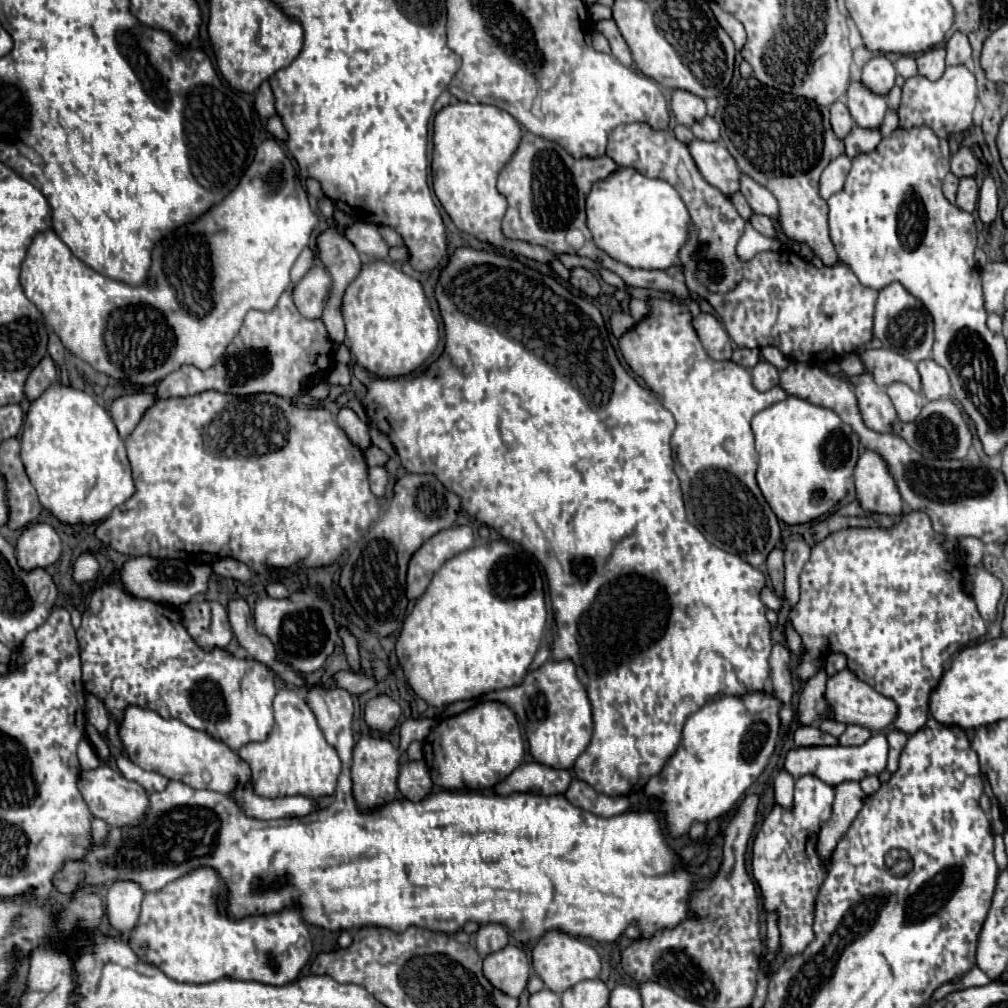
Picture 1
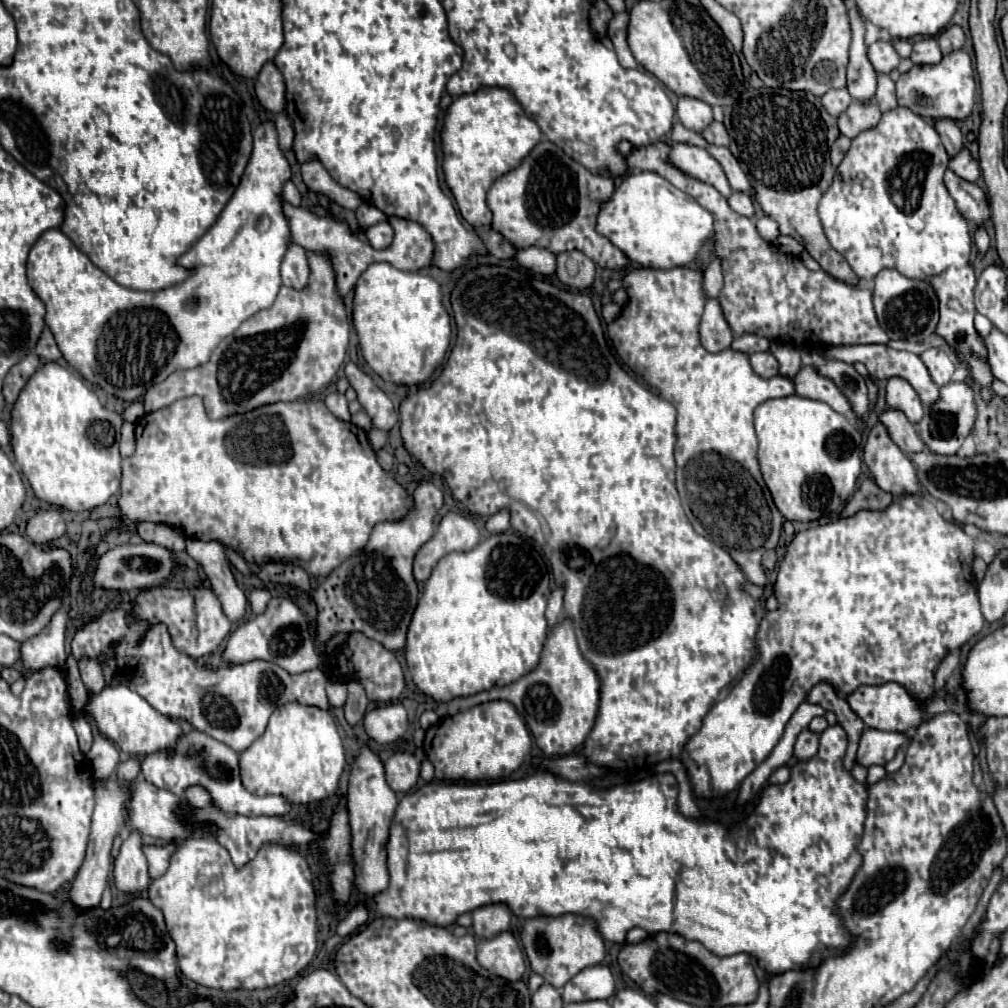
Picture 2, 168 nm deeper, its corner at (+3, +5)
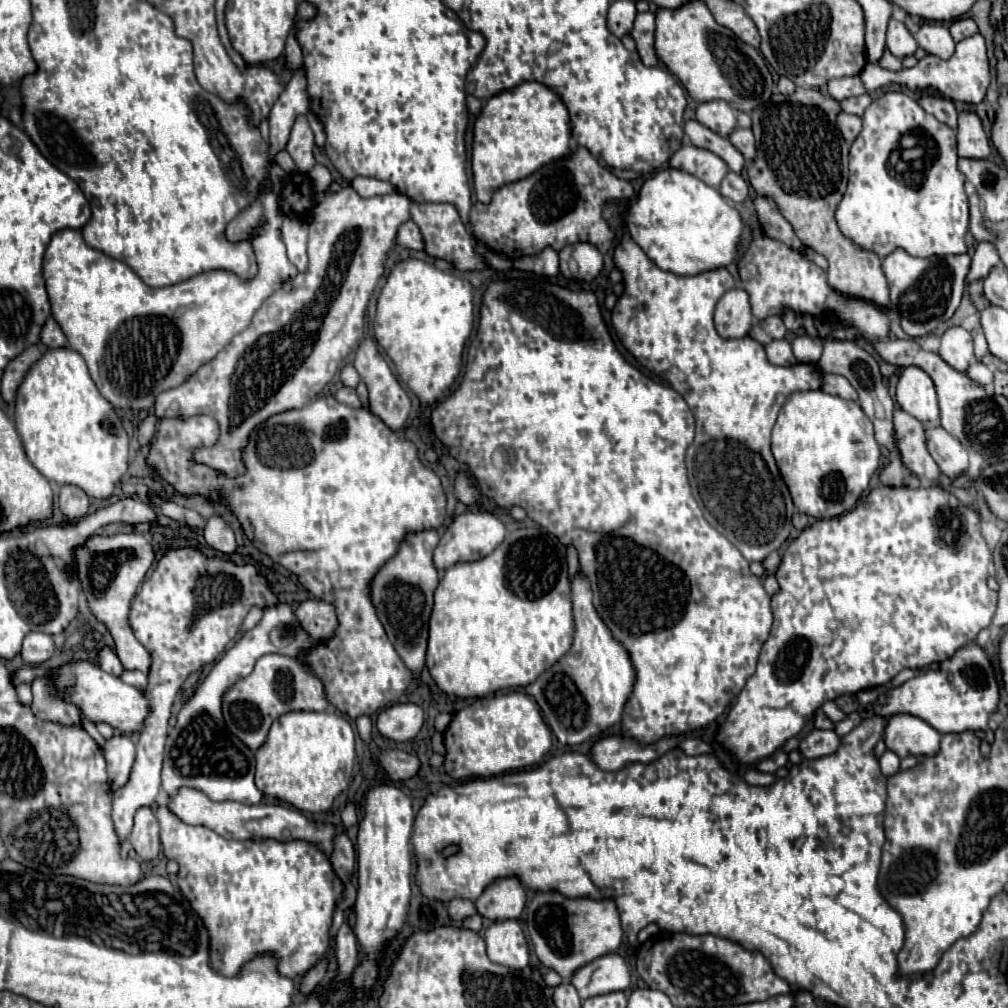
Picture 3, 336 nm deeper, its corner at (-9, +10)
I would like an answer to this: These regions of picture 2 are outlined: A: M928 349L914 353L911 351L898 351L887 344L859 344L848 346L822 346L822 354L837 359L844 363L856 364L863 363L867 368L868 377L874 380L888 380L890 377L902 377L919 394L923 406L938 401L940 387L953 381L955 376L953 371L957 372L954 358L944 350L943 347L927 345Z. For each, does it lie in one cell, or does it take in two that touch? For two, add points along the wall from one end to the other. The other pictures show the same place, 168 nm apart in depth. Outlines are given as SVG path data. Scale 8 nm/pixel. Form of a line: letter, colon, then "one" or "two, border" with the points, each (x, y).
A: two, border (919, 352), (920, 360), (932, 380), (939, 387)

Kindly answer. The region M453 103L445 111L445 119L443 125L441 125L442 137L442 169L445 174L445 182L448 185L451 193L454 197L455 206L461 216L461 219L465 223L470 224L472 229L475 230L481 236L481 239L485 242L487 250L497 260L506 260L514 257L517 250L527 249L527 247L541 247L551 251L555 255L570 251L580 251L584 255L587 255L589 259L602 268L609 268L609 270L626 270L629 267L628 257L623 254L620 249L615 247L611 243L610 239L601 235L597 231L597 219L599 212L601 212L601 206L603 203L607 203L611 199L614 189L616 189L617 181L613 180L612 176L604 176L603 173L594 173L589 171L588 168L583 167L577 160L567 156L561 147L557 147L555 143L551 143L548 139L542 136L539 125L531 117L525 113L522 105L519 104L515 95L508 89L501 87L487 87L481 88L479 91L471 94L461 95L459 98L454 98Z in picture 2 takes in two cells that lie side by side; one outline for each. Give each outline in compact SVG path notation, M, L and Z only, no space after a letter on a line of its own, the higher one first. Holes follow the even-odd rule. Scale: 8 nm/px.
M481 88L475 93L454 98L452 102L445 111L445 124L440 127L444 180L453 194L461 219L481 236L489 253L497 260L511 259L517 249L501 234L492 231L492 216L486 195L496 179L517 168L525 156L541 142L541 129L528 117L508 89Z
M543 137L517 168L496 179L487 192L486 203L491 211L492 231L501 234L517 250L534 246L547 249L555 255L577 250L587 255L597 266L609 270L626 270L629 267L628 257L596 228L601 206L611 199L616 186L617 181L612 176L589 171L577 160L567 156L561 147Z

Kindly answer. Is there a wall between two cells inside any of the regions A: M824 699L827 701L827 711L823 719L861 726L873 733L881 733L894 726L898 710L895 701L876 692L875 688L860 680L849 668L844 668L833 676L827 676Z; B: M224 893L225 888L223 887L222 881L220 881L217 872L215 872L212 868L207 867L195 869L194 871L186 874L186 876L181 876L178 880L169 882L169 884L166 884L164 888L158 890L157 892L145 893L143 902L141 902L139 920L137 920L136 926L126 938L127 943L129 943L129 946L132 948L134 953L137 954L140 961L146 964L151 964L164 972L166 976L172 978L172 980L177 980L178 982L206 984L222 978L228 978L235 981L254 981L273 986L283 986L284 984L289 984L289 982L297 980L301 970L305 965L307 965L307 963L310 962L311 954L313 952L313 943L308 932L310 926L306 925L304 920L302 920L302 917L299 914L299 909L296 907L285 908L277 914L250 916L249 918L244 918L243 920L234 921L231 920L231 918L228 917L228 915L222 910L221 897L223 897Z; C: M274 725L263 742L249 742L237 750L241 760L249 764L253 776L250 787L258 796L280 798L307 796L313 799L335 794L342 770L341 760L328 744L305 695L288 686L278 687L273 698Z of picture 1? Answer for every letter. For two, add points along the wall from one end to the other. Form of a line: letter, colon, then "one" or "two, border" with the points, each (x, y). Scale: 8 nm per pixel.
A: one
B: one
C: one

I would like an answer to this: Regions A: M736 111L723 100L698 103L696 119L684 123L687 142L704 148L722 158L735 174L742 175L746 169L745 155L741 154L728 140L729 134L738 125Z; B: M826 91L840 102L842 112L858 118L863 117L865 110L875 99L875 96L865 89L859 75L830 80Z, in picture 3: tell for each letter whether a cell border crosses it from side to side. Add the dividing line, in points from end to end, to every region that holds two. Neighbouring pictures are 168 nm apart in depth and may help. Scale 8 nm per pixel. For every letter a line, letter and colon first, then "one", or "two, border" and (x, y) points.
A: two, border (695, 119), (720, 135), (727, 137)
B: two, border (867, 93), (847, 97), (840, 103)

